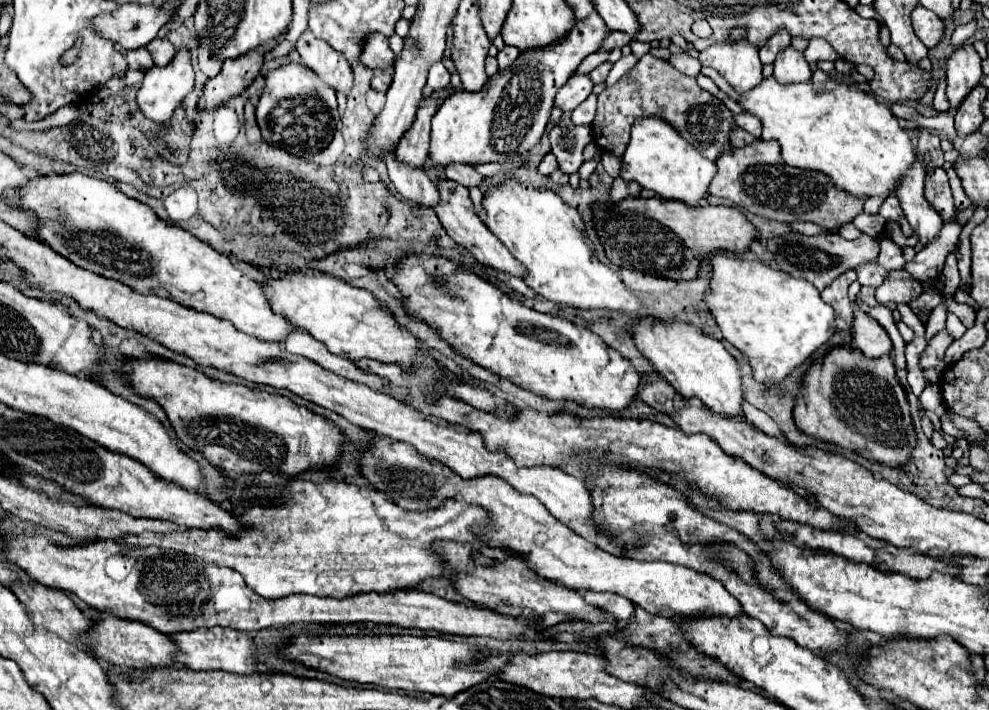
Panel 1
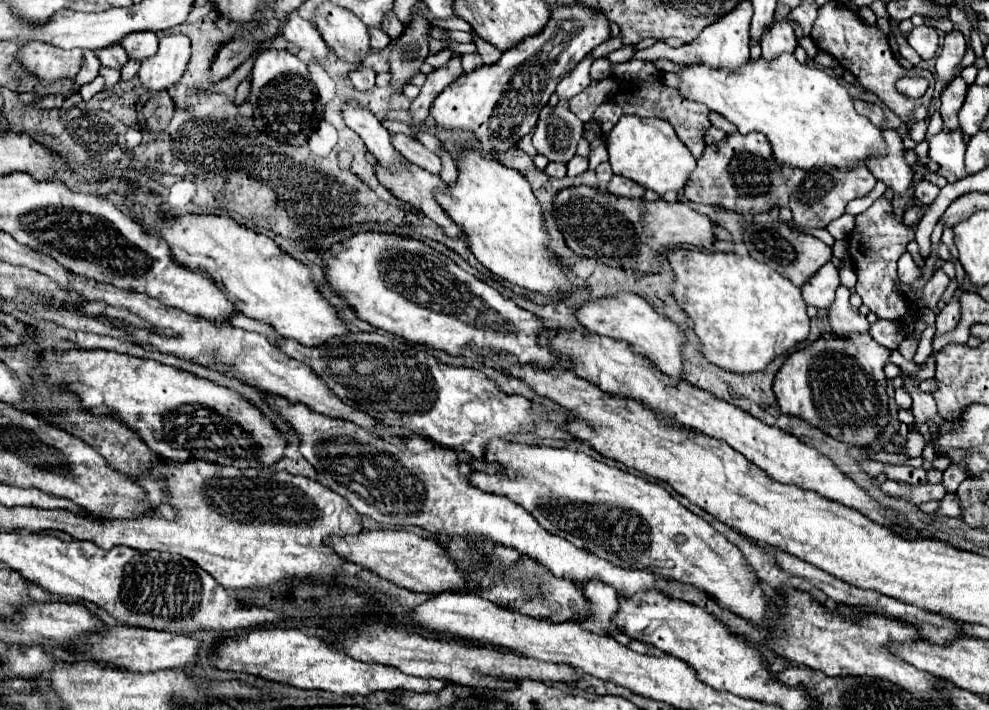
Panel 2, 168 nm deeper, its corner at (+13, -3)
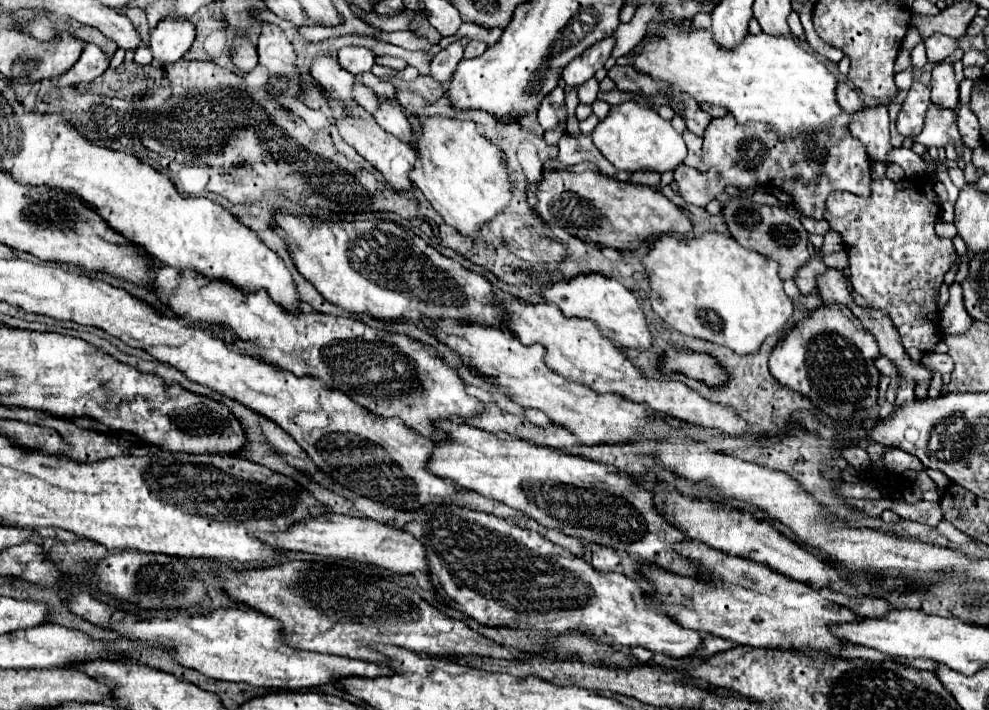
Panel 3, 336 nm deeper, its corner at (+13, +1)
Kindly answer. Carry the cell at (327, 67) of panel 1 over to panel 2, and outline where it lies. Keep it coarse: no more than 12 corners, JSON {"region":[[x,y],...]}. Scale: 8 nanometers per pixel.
{"region":[[298,12],[282,28],[304,62],[328,54],[320,32]]}

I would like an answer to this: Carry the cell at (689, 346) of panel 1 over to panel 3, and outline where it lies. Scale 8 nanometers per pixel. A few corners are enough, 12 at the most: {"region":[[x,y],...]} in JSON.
{"region":[[578,276],[544,298],[594,320],[622,348],[648,350],[636,296],[616,278]]}

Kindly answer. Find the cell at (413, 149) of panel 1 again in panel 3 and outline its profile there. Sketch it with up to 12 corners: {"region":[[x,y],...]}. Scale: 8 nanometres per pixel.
{"region":[[456,40],[430,62],[430,76],[444,84],[462,60],[468,40]]}

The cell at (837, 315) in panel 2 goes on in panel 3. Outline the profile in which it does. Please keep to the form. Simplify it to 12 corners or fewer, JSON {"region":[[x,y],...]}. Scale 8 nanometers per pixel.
{"region":[[828,268],[818,280],[826,306],[850,306],[854,302],[844,274]]}

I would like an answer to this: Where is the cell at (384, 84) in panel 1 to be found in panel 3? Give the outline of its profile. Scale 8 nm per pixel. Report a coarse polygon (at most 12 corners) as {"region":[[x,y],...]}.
{"region":[[348,46],[338,50],[344,70],[358,76],[370,72],[374,54],[366,48]]}

